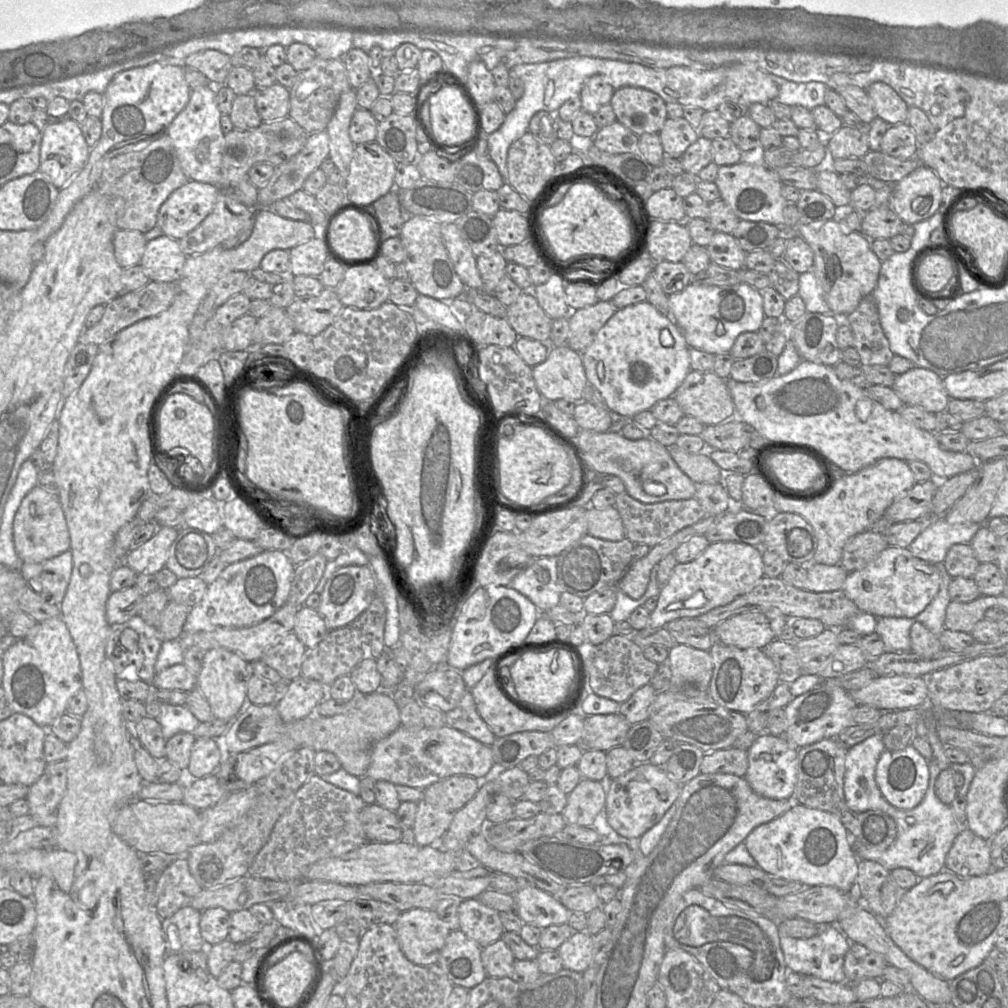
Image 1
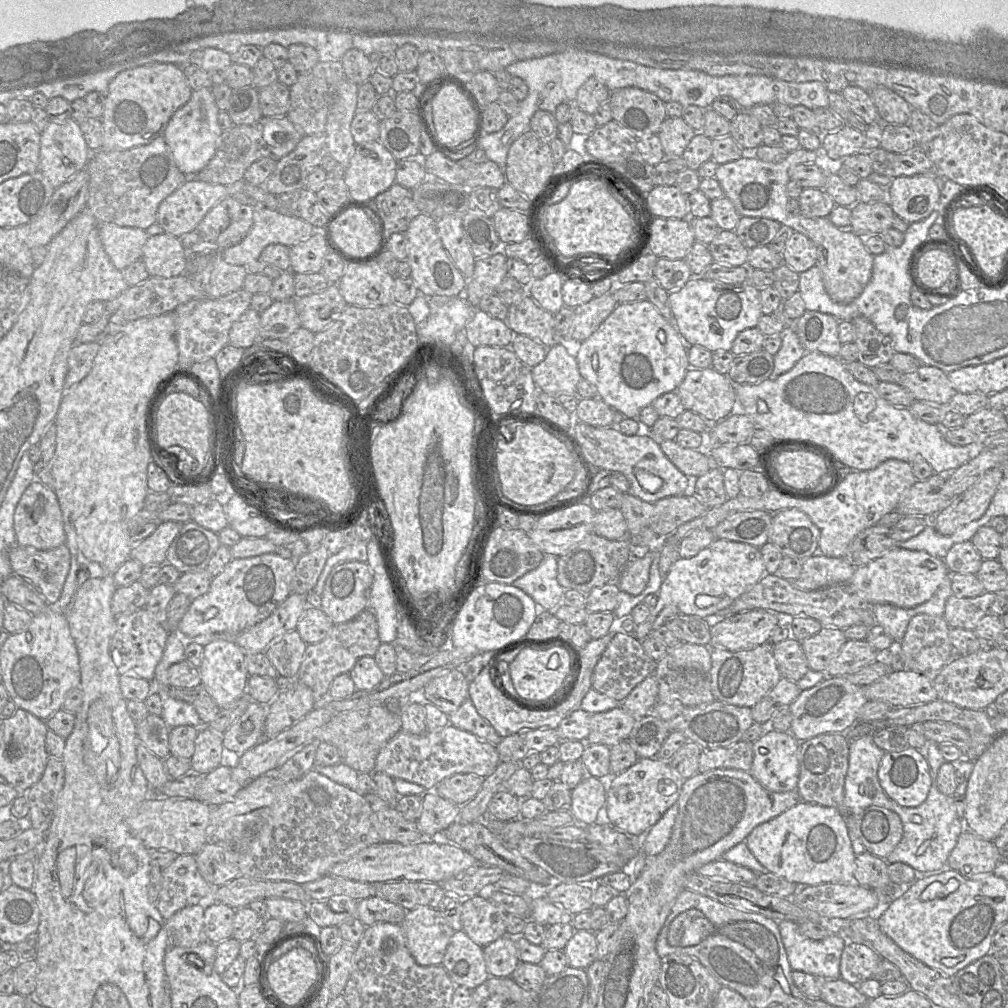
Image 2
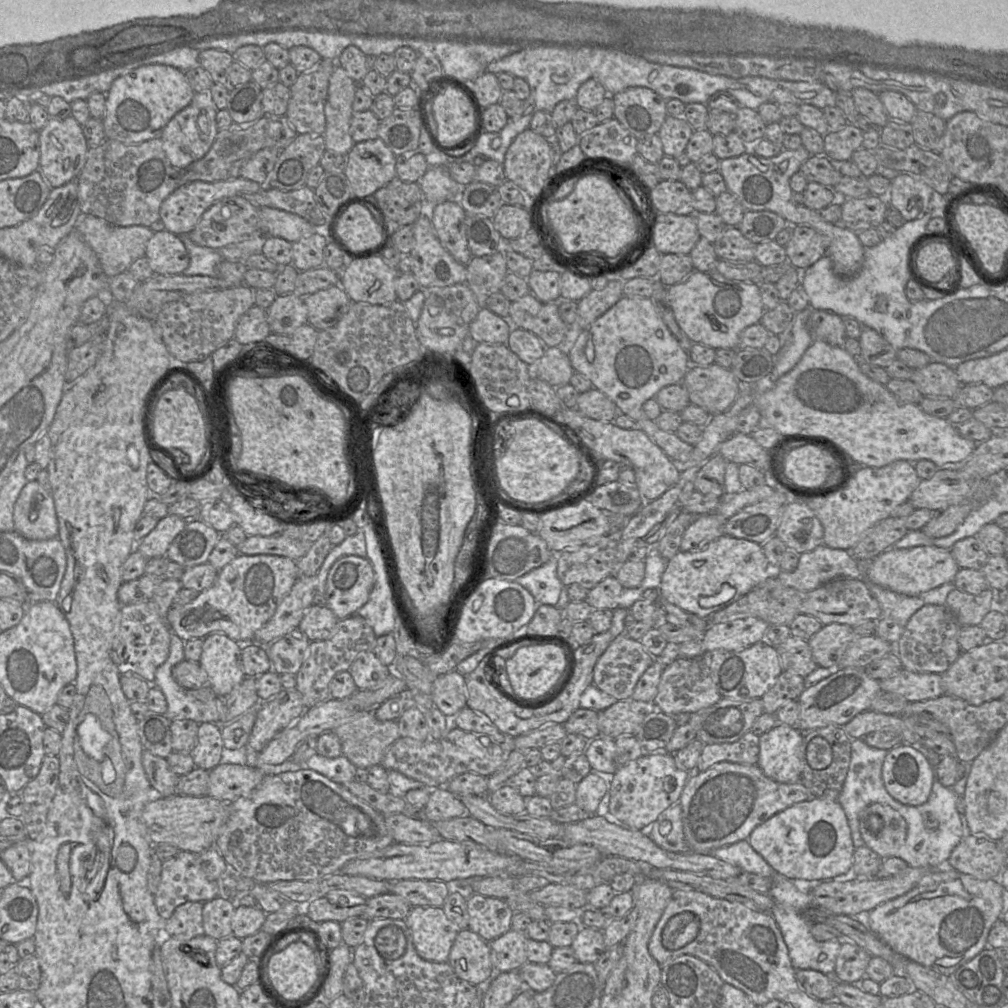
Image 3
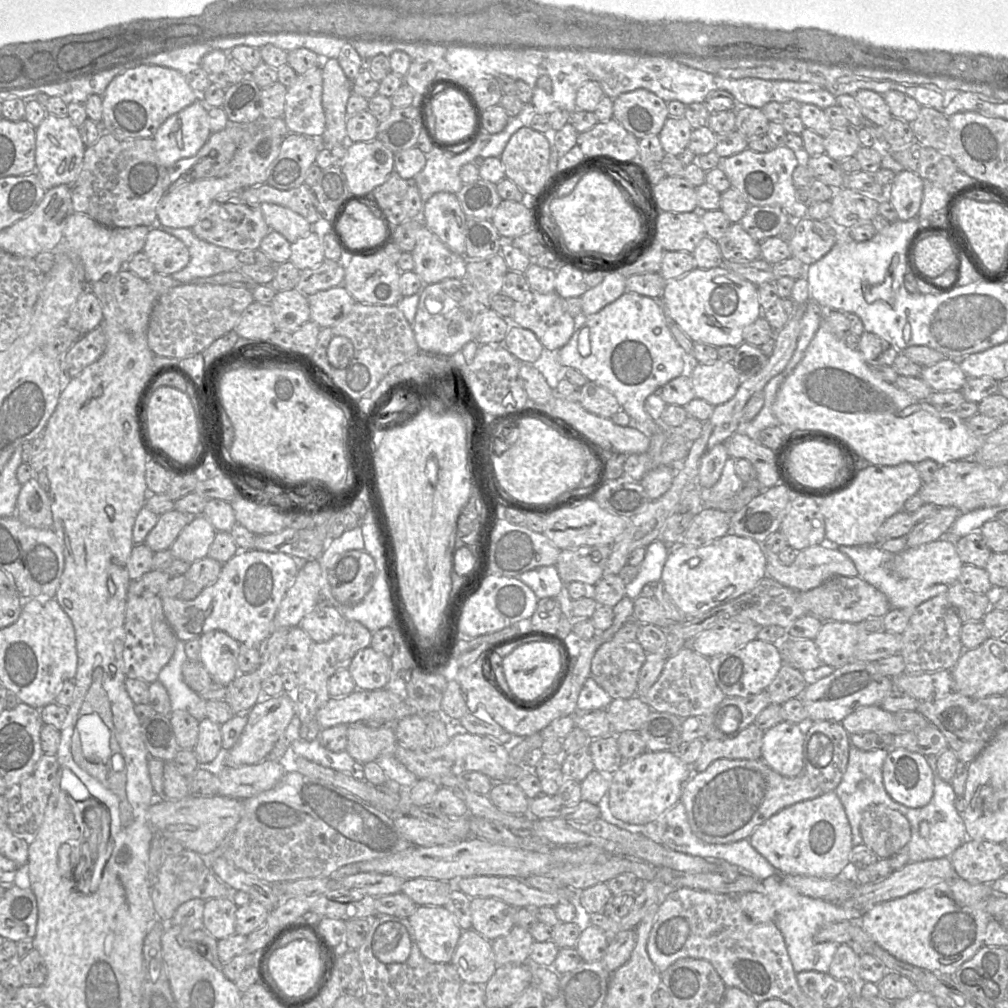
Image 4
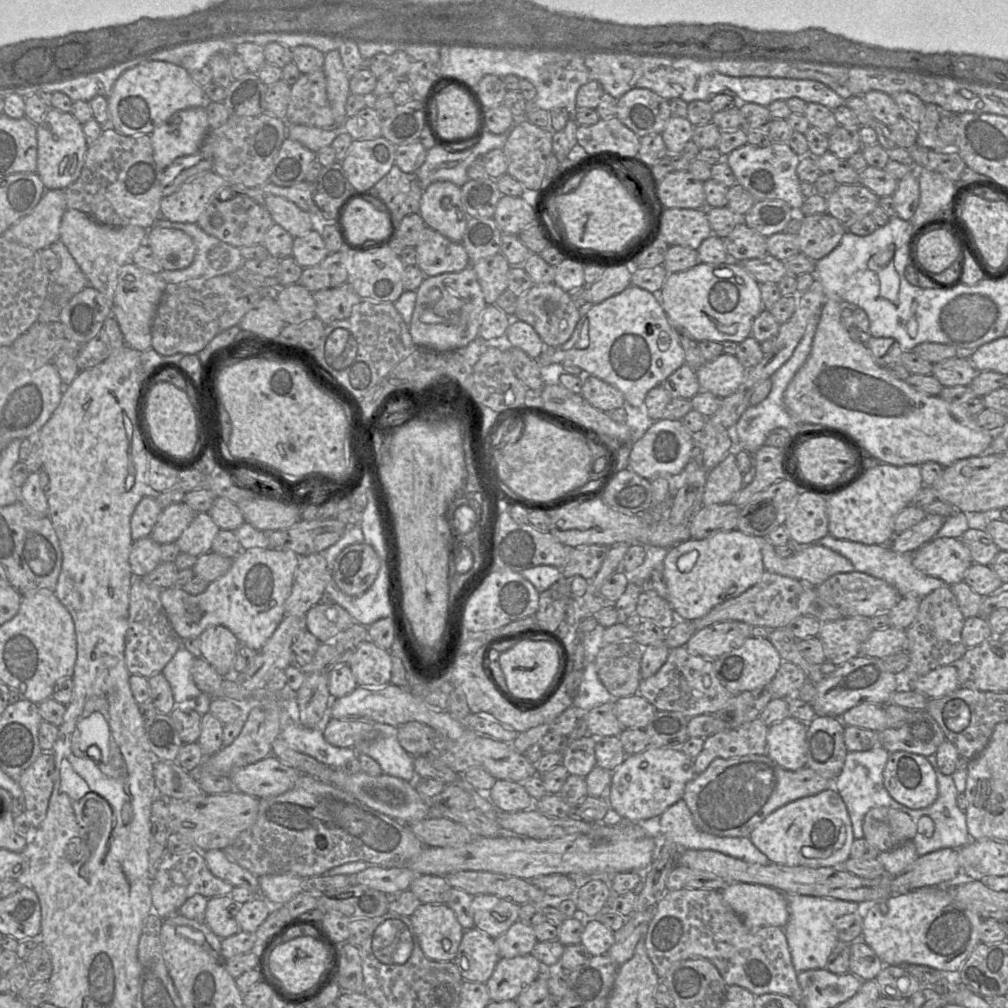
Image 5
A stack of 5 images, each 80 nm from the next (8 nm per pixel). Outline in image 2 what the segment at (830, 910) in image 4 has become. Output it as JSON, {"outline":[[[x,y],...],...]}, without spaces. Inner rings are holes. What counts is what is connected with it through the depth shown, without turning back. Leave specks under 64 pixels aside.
{"outline":[[[794,921],[778,922],[778,927],[792,970],[812,974],[822,981],[840,978],[841,955],[848,943],[842,935],[830,933],[817,941],[804,936]]]}

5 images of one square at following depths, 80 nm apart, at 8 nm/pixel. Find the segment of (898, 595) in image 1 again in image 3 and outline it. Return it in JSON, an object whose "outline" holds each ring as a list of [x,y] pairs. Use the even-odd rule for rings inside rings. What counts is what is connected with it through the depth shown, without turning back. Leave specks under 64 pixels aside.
{"outline":[[[936,546],[892,547],[869,562],[867,579],[893,592],[918,596],[945,583],[953,583],[959,569],[951,550]]]}

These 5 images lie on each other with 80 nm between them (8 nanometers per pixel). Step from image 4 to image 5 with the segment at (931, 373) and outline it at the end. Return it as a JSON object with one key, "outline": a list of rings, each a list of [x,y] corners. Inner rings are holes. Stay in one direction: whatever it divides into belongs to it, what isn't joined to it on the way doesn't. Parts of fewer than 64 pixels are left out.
{"outline":[[[954,357],[933,364],[932,375],[943,387],[969,386],[979,372],[968,357]]]}

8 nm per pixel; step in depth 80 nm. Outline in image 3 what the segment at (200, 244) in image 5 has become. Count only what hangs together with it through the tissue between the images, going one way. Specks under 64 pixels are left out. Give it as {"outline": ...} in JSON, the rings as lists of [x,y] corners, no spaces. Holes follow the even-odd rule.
{"outline":[[[177,234],[188,251],[190,262],[182,272],[185,276],[210,276],[216,277],[218,265],[224,260],[218,250],[200,246],[191,241],[188,234]]]}

